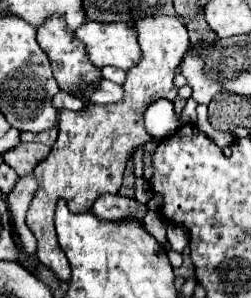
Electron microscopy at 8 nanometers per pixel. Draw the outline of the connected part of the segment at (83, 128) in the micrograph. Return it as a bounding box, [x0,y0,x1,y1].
[27,16,189,282]

